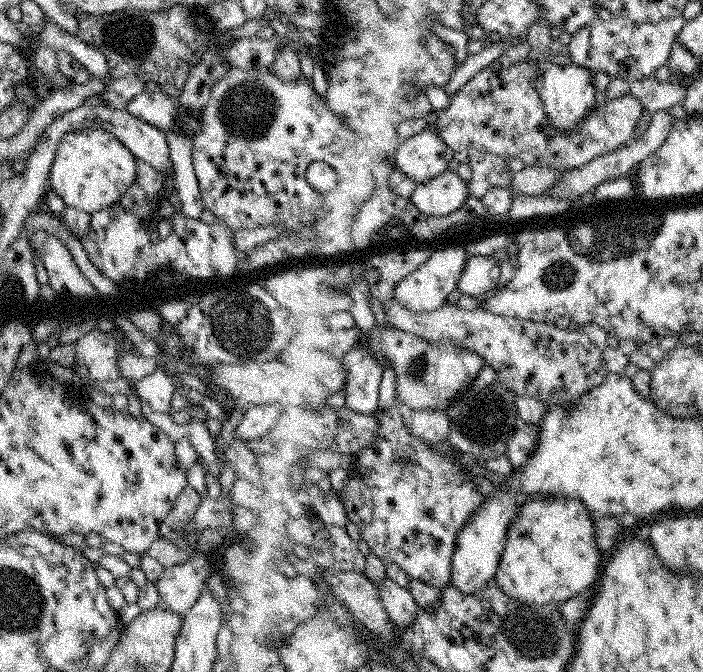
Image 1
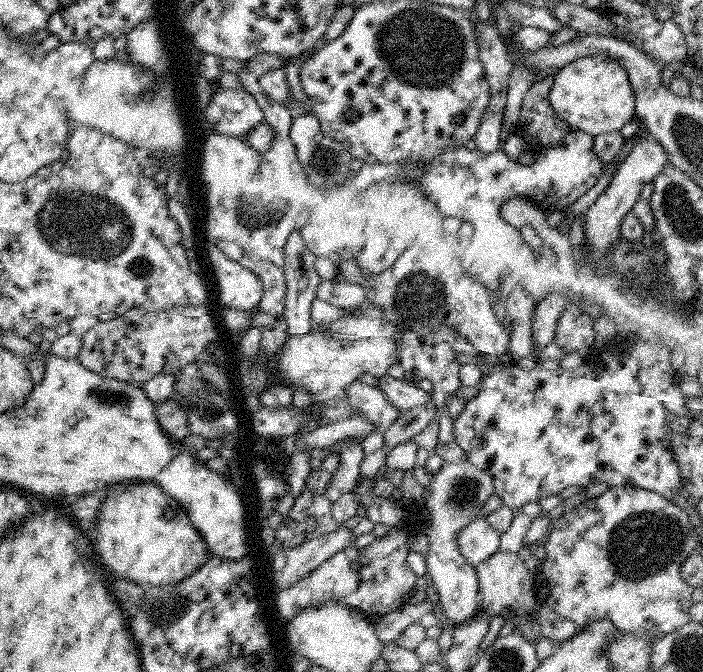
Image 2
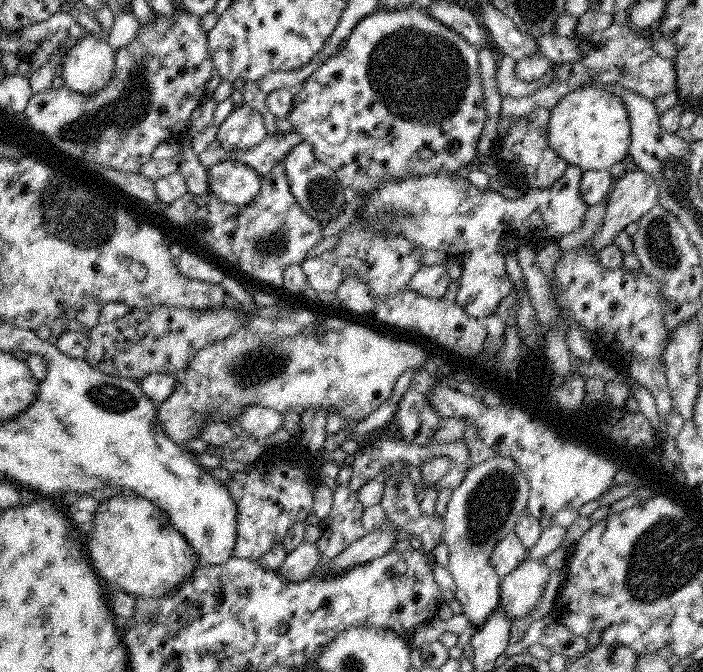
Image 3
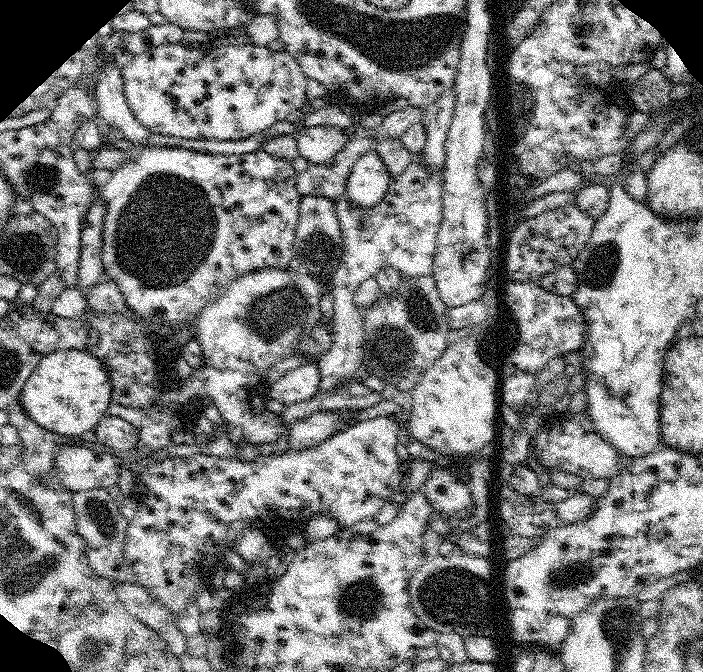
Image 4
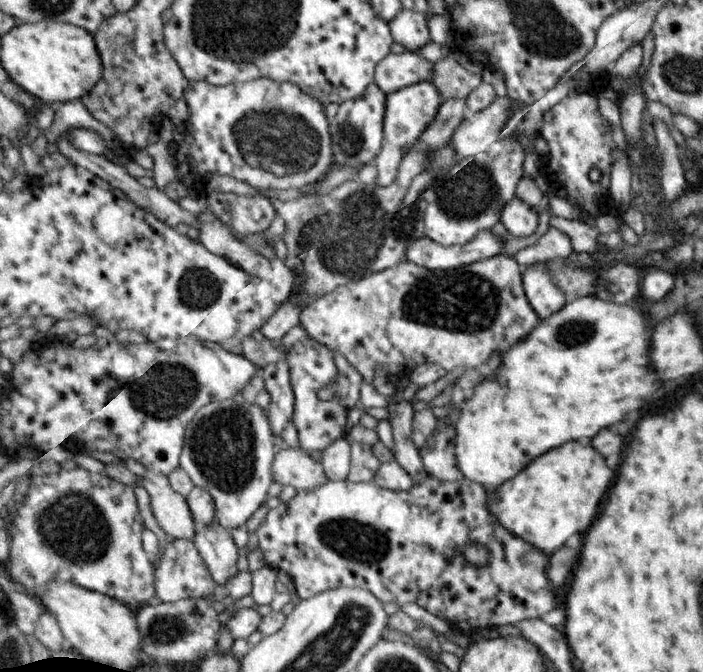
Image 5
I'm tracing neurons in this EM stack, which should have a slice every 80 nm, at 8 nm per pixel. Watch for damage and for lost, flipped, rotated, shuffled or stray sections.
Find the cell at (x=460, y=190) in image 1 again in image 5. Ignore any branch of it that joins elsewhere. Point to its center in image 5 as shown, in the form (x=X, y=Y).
(x=410, y=112)

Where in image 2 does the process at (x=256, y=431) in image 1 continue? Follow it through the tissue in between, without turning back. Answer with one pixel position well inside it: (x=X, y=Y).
(x=398, y=394)

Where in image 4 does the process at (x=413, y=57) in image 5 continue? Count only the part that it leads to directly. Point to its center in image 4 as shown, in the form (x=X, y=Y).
(x=331, y=178)

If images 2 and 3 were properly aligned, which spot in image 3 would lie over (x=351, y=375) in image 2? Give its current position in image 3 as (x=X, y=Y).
(x=386, y=379)

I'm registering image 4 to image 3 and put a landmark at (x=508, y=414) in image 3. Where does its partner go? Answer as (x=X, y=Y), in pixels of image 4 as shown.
(x=389, y=549)

